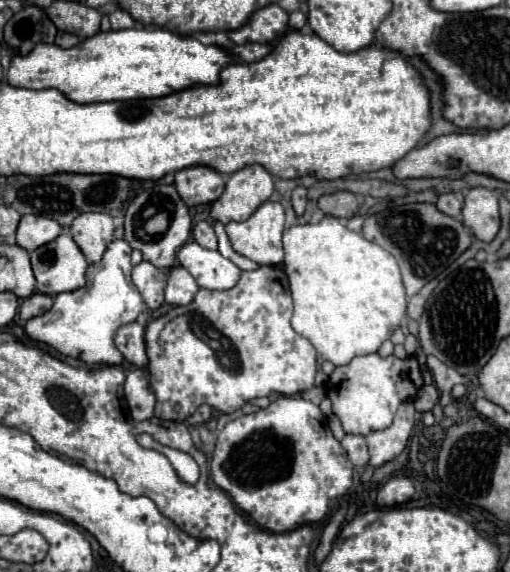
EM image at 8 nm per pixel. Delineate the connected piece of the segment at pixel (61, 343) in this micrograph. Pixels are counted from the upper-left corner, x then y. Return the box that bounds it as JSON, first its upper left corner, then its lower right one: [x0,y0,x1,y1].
[24,239,146,365]

